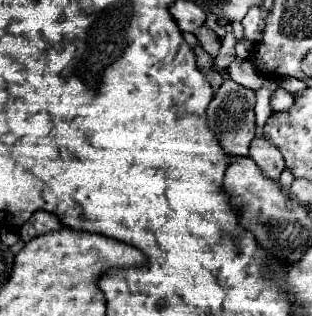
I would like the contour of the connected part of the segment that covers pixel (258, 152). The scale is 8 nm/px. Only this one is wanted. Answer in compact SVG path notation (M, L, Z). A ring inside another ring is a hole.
M255 137L251 141L249 155L257 163L257 167L263 171L265 177L269 177L273 181L279 181L279 175L285 169L285 161L283 161L283 155L281 155L279 147L275 147L265 137Z

